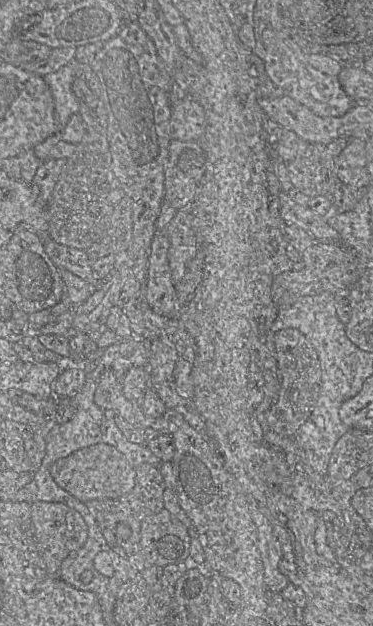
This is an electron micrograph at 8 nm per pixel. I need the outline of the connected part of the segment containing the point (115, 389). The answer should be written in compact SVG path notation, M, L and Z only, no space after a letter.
M111 369L106 370L102 374L95 390L94 401L102 409L113 410L117 415L131 423L135 428L151 428L160 432L161 434L171 435L171 423L168 416L152 418L145 415L141 408L134 406L129 400L125 398L122 390L122 382L117 380L114 371Z

